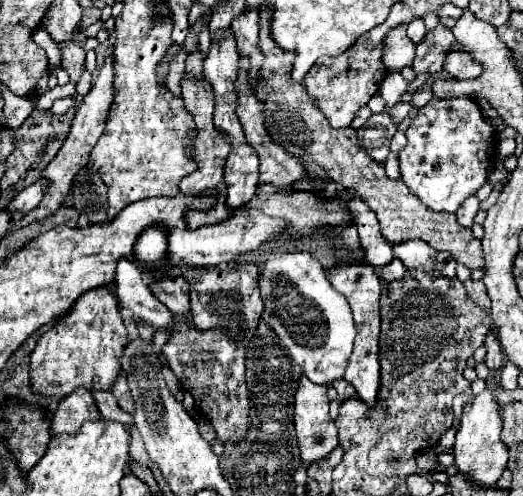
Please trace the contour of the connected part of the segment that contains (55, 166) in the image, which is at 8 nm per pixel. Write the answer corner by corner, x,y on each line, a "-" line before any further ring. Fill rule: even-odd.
108,56
104,66
100,68
100,74
98,74
92,90
84,96
84,100
78,106
78,112
76,112
76,116
72,120
72,130
70,130
68,138
64,140
64,146
60,148
56,158
48,164
48,170
44,170
44,174
42,174
42,178
50,180
50,188
48,188
48,194
44,194
44,198
40,202
40,220
44,220
46,216
52,216
62,206
66,194
70,192
70,186
72,186
76,174
88,164
90,152
96,146
100,134
104,132
106,114
110,110
112,98
114,98
114,90
112,90
112,56

